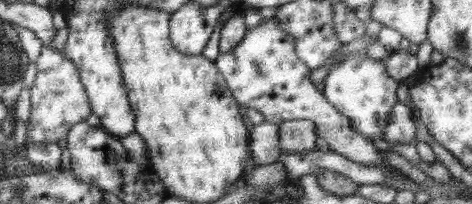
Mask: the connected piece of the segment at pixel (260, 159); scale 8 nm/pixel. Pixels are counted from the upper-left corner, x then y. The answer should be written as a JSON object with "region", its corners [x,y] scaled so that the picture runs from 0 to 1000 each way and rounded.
{"region":[[[559,593],[551,608],[528,608],[528,745],[538,804],[555,814],[589,784],[593,755],[591,618]]]}

